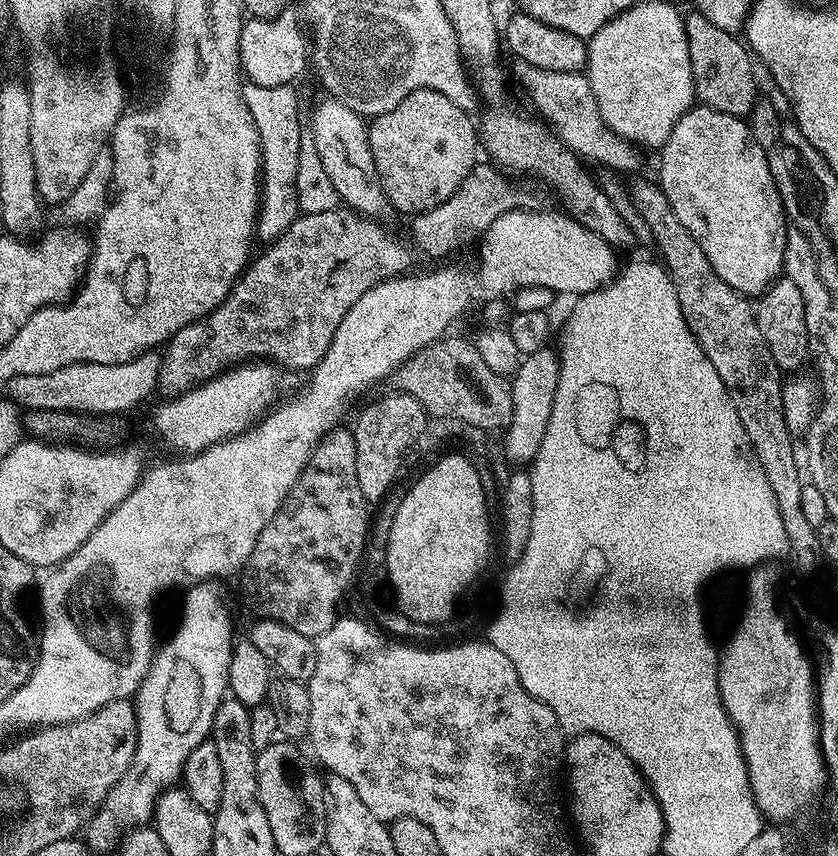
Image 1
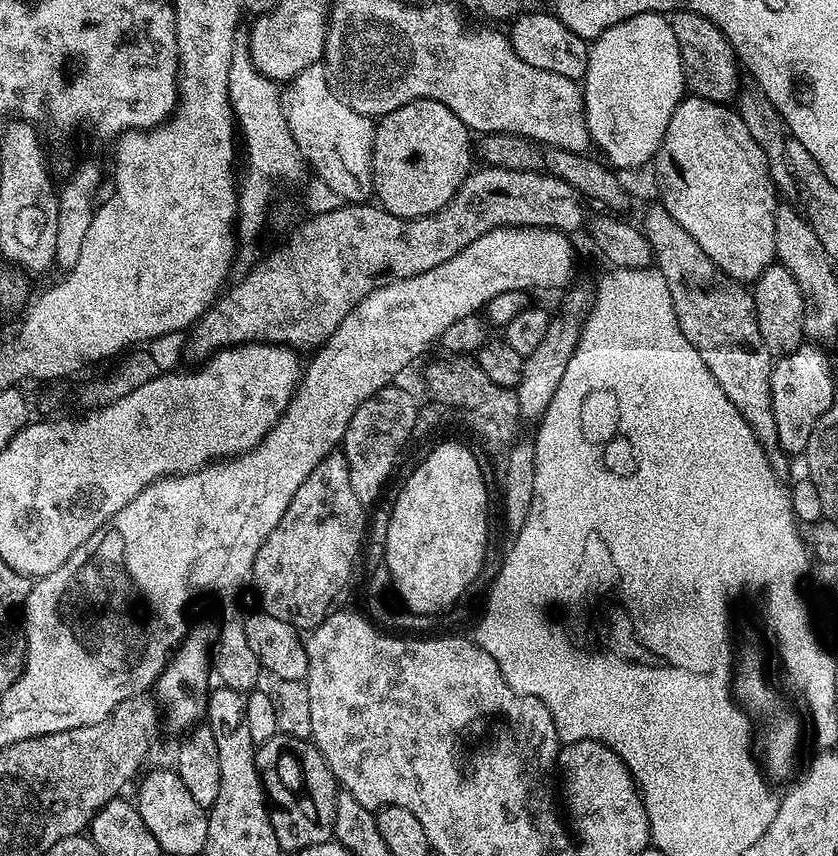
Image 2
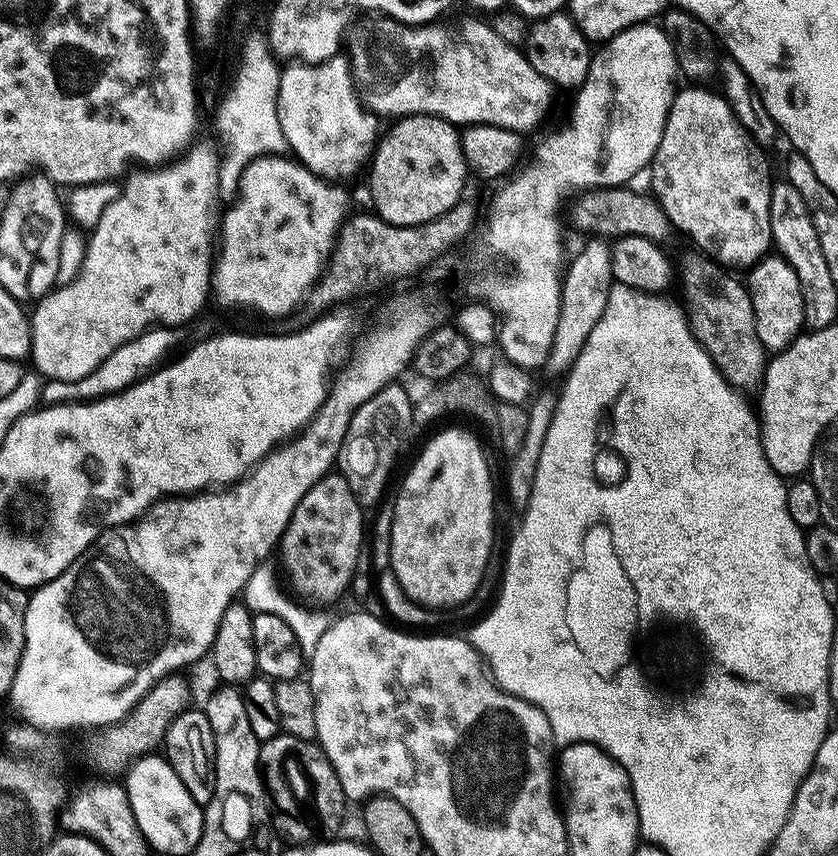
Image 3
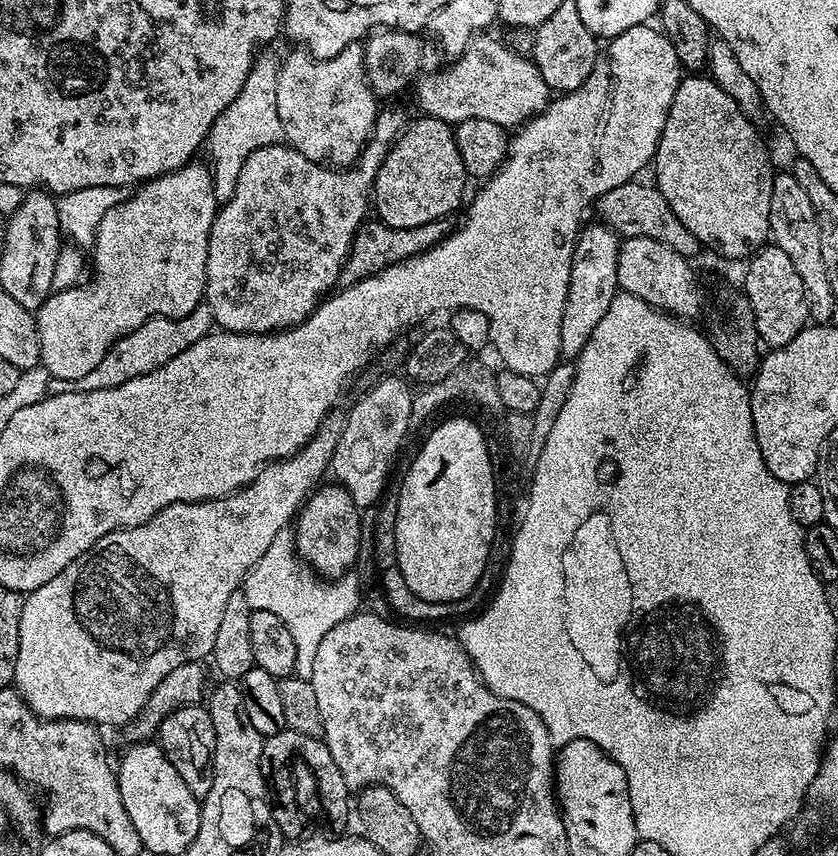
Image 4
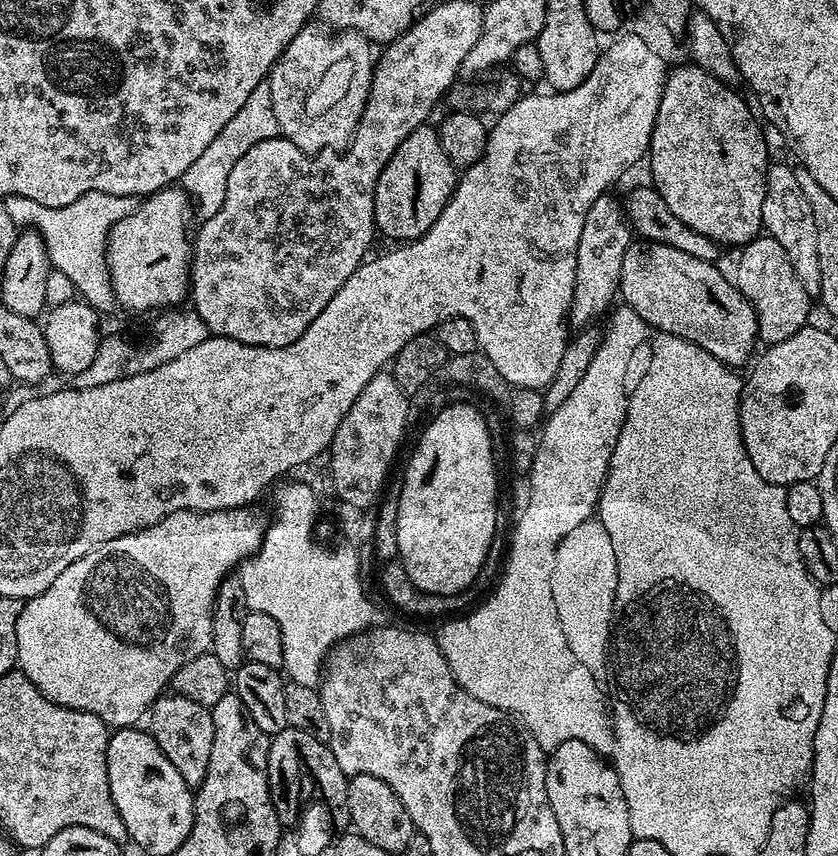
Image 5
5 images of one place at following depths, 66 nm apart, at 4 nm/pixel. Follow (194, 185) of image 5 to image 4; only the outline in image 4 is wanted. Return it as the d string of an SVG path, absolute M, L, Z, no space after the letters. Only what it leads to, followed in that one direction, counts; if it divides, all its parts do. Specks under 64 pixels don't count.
M268 50L261 51L252 61L252 69L250 74L246 74L246 82L242 82L242 90L238 90L238 98L234 98L234 102L230 102L230 106L226 106L226 110L222 110L222 114L214 122L210 133L210 145L212 144L212 160L216 163L214 183L217 201L223 202L232 197L238 182L238 174L242 174L242 166L254 150L265 148L271 144L279 144L284 140L282 118L278 118L278 74L280 73L280 66L281 61L275 60L268 53Z

